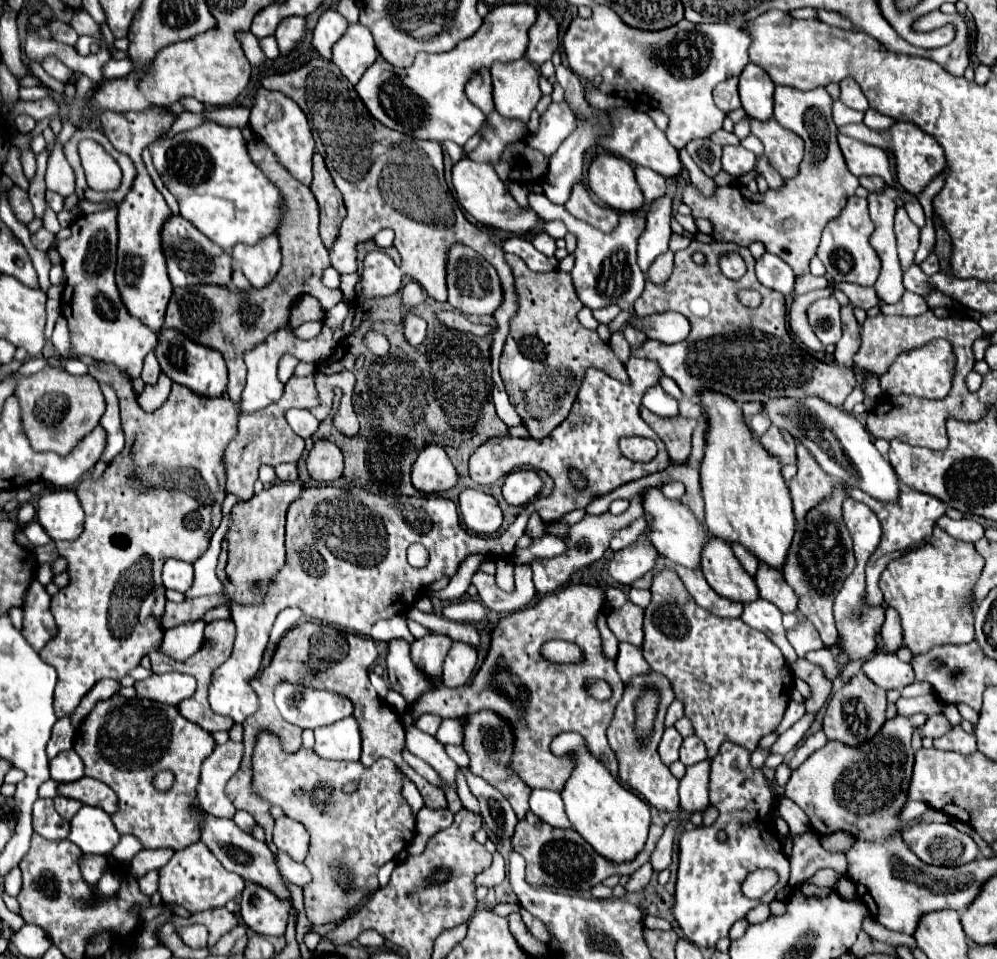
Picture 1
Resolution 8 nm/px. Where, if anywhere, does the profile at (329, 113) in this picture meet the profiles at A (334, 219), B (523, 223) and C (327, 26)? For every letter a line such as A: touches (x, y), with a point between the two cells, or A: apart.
A: touches (339, 191)
B: touches (465, 212)
C: touches (324, 58)

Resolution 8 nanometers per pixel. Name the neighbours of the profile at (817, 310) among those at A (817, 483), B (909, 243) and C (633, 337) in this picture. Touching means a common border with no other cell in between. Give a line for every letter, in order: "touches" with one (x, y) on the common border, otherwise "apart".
A: apart
B: apart
C: apart

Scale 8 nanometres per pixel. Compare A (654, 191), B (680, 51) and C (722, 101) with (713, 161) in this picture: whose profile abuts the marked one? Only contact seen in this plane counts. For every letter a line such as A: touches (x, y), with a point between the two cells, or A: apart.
A: apart
B: touches (696, 139)
C: apart

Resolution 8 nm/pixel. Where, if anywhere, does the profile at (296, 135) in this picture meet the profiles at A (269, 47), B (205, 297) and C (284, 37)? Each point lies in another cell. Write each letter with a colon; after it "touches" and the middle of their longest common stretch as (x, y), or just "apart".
A: apart
B: touches (281, 162)
C: apart

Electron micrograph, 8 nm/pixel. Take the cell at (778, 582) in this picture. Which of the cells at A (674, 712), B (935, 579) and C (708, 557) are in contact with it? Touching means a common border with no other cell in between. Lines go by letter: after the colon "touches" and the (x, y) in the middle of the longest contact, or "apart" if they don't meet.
A: apart
B: apart
C: touches (756, 586)

